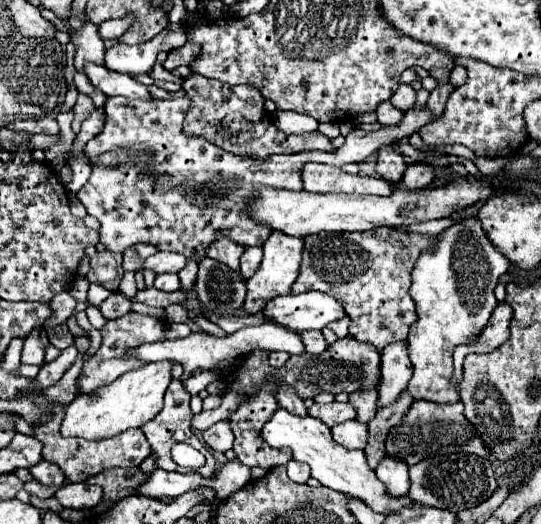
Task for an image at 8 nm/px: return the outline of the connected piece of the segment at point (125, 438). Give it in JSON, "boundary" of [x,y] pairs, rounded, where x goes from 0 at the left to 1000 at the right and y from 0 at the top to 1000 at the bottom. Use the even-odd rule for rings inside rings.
{"boundary":[[[96,771],[96,782],[100,782],[96,802],[89,809],[67,813],[63,832],[78,844],[78,874],[89,878],[89,882],[107,885],[118,897],[126,920],[155,920],[166,908],[174,908],[174,905],[181,905],[196,893],[207,893],[207,889],[226,889],[226,893],[244,893],[248,889],[251,893],[281,863],[277,847],[274,847],[274,840],[266,840],[266,824],[259,817],[244,817],[244,821],[233,821],[218,832],[181,840],[181,844],[166,844],[166,840],[152,840],[152,836],[118,836],[118,832],[111,832],[111,805],[118,798],[122,775]]]}

